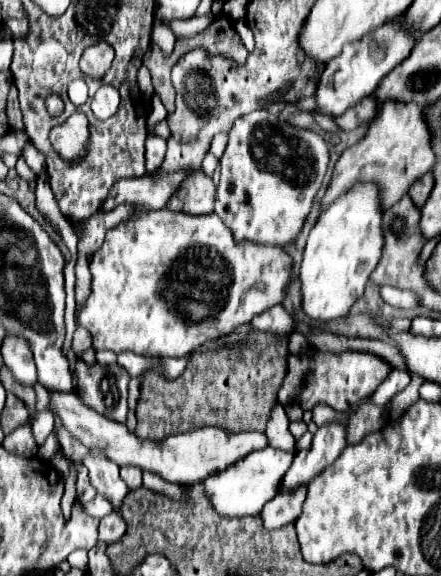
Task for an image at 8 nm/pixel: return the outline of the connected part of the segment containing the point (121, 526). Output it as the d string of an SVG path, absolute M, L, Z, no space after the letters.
M111 512L105 518L101 518L99 540L105 544L113 544L115 540L119 540L125 534L125 530L127 530L127 526L125 526L125 520L121 518L121 514Z

